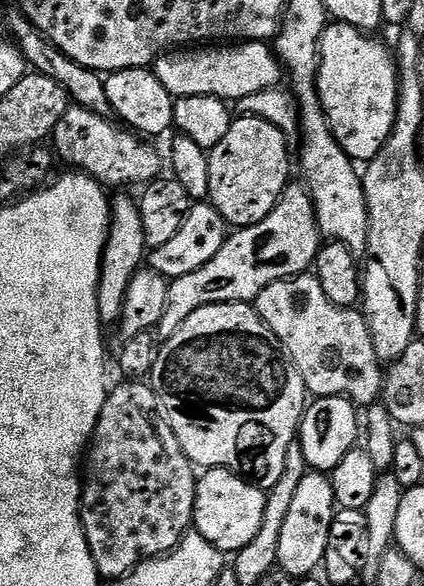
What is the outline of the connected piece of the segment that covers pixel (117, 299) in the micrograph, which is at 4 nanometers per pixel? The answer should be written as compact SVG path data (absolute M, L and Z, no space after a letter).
M119 194L119 196L110 201L111 205L111 229L107 235L105 242L105 250L103 251L103 261L101 262L101 274L99 275L99 285L97 286L97 310L99 318L104 325L111 326L118 321L119 316L123 312L123 303L129 292L129 282L133 282L133 274L137 274L140 268L144 267L145 257L148 255L149 249L145 242L145 230L141 226L141 214L139 213L139 205L134 199L123 196L127 194Z

